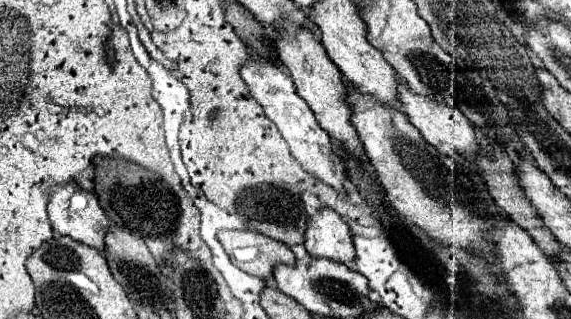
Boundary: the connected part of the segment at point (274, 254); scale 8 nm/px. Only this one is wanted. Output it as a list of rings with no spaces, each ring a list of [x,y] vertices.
[[[252,229],[218,231],[218,241],[236,267],[260,279],[268,279],[276,263],[294,265],[296,259],[288,245]]]

